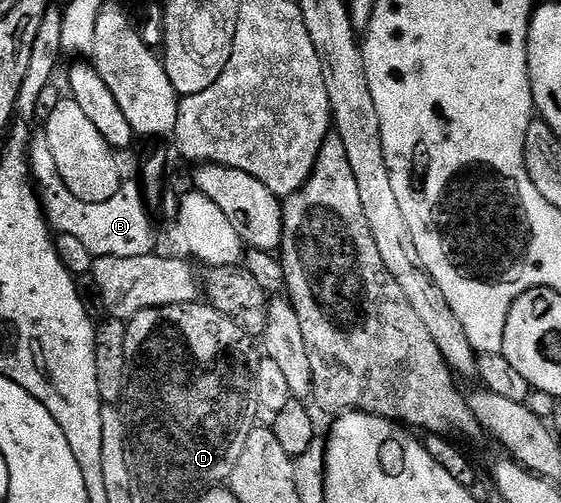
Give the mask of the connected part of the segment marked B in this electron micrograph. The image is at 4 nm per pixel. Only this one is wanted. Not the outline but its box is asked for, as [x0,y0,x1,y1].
[29,136,156,258]

